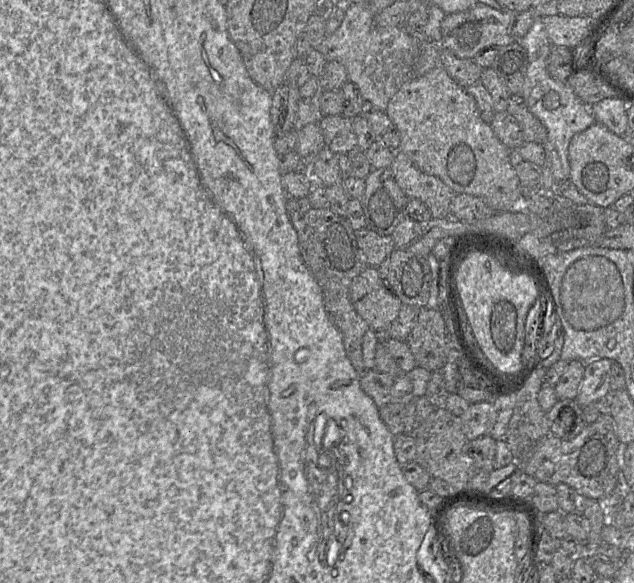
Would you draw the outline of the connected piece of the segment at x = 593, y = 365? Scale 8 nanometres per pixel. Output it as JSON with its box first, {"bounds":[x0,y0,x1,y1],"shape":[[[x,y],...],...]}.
{"bounds":[576,358,612,408],"shape":[[[603,358],[585,363],[582,382],[576,396],[581,408],[610,394],[610,369],[612,360]]]}

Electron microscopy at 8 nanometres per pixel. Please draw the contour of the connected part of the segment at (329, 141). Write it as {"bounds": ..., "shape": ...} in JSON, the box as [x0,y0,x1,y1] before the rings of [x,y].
{"bounds":[318,115,358,154],"shape":[[[325,115],[318,123],[325,145],[335,154],[351,153],[358,149],[352,120],[343,115]]]}

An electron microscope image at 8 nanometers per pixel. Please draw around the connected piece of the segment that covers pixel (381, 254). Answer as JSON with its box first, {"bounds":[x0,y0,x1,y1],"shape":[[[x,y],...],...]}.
{"bounds":[355,227,396,267],"shape":[[[366,227],[355,230],[355,234],[368,266],[378,267],[396,248],[391,236],[381,236]]]}

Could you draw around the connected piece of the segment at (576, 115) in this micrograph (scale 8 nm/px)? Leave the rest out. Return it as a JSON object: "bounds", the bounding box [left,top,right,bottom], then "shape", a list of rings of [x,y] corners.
{"bounds":[519,18,596,179],"shape":[[[537,18],[527,34],[519,40],[528,55],[528,69],[521,96],[529,111],[547,130],[547,141],[551,143],[558,155],[565,174],[570,179],[568,146],[572,137],[593,125],[596,121],[590,106],[585,105],[573,92],[566,81],[552,78],[546,69],[546,60],[551,52],[552,43],[548,38],[542,18]]]}

